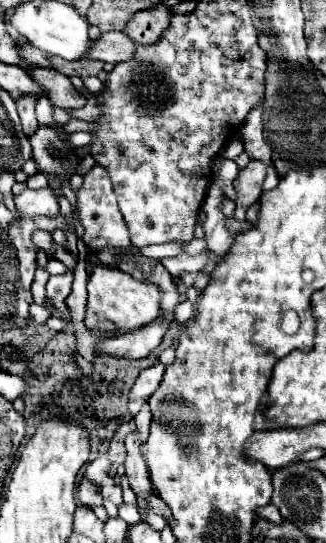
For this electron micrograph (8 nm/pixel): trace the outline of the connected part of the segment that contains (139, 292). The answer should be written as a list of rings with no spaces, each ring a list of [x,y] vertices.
[[[94,266],[90,280],[88,280],[88,306],[86,306],[86,320],[84,324],[94,330],[96,324],[110,320],[114,322],[118,332],[130,332],[136,330],[144,324],[150,324],[156,316],[162,314],[160,308],[162,292],[146,282],[134,280],[130,274],[118,270],[118,268],[108,268],[108,266]]]

